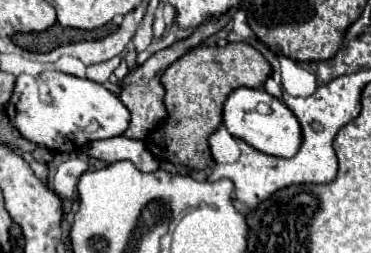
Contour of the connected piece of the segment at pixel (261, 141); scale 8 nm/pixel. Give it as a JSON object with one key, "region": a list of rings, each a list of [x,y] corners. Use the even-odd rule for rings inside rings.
{"region":[[[238,87],[232,91],[224,103],[224,125],[234,137],[274,157],[294,157],[302,143],[302,129],[296,115],[280,99],[268,95],[264,89]]]}

